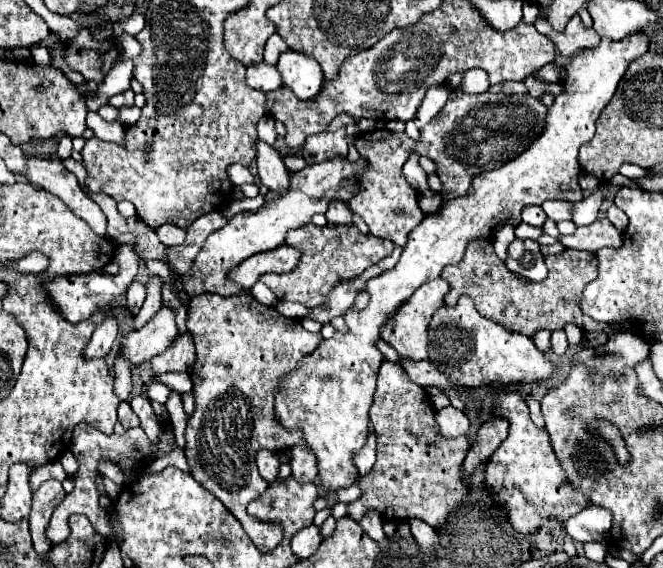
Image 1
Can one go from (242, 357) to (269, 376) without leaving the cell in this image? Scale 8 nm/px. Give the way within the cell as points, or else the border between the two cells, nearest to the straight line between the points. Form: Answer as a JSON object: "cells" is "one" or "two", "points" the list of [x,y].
{"cells":"one","points":[[269,371]]}

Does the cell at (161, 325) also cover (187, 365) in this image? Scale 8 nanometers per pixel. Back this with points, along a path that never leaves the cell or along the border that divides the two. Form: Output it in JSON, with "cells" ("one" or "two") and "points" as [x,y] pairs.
{"cells":"two","points":[[150,361],[150,358],[164,353],[169,348],[169,345],[173,344],[178,333]]}

